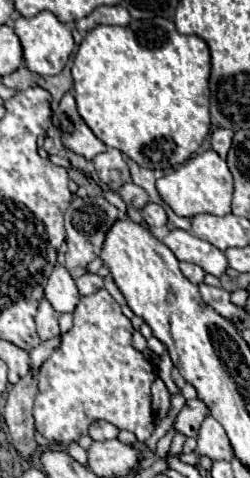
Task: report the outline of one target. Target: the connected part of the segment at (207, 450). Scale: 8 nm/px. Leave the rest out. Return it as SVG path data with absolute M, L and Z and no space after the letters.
M205 415L197 431L197 443L199 443L197 451L201 455L207 455L213 461L219 461L219 459L233 461L233 449L229 445L225 429L211 415Z

